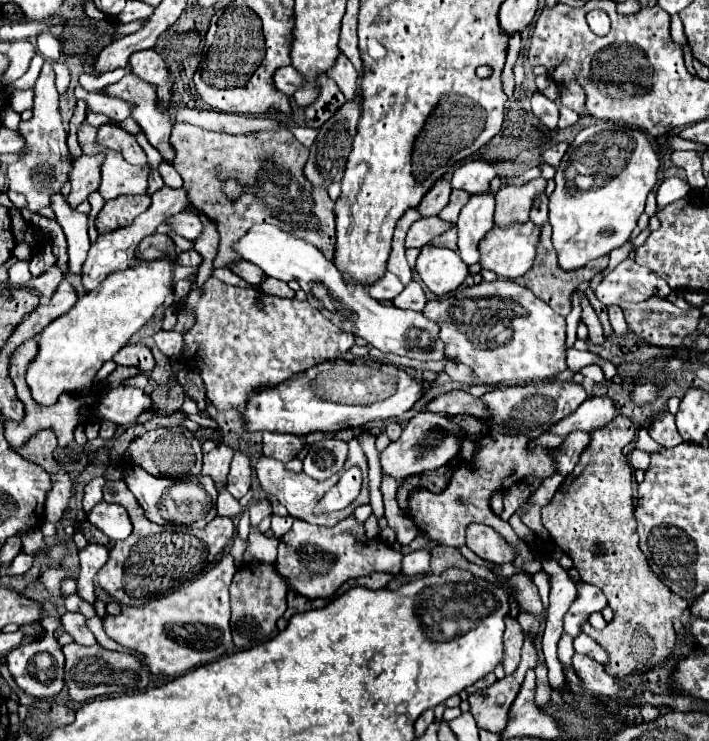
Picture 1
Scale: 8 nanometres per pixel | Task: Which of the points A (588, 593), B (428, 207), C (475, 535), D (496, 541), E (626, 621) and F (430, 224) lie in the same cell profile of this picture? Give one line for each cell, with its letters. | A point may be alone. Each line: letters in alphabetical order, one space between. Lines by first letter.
A
B
C D
E
F

